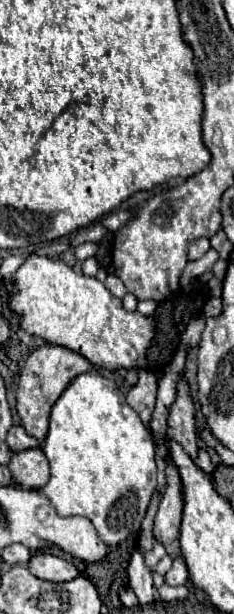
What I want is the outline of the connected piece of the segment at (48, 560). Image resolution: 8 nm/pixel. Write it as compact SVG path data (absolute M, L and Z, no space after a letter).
M38 553L30 559L30 571L44 579L44 581L70 581L70 579L76 579L78 577L78 569L62 559L62 557L56 557L56 555L46 555L46 553Z

